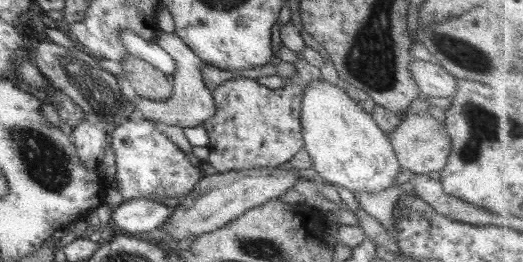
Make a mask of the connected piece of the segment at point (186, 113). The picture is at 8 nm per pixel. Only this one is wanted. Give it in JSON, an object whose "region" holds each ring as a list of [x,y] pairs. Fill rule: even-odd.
{"region":[[[159,30],[157,39],[159,47],[169,53],[173,60],[177,62],[177,69],[173,71],[173,95],[167,101],[153,101],[144,97],[135,96],[133,107],[141,111],[141,115],[146,120],[163,123],[166,125],[177,125],[177,127],[197,127],[202,125],[207,118],[213,117],[215,113],[215,100],[213,100],[212,91],[210,91],[203,82],[202,68],[207,61],[202,60],[186,43],[175,33],[165,33]]]}

